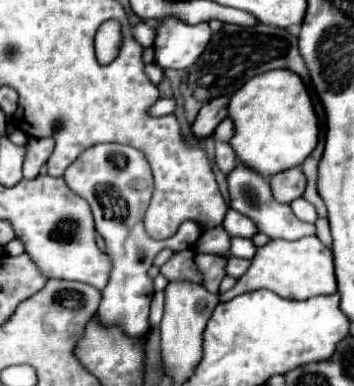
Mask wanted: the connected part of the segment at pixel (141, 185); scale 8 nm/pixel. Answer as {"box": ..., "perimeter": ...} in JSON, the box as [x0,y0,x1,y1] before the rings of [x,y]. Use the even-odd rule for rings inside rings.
{"box":[64,143,202,335],"perimeter":[[[102,143],[90,151],[84,151],[80,159],[76,159],[64,173],[66,185],[88,201],[96,231],[106,241],[106,255],[112,263],[108,285],[102,291],[102,301],[98,307],[98,317],[104,323],[120,323],[128,335],[144,335],[150,329],[148,313],[154,295],[152,279],[148,277],[148,269],[152,267],[152,259],[162,249],[184,251],[194,247],[202,229],[194,221],[186,221],[178,227],[170,241],[154,241],[146,235],[142,219],[150,205],[154,193],[154,177],[148,165],[146,155],[140,149],[120,143]],[[124,157],[126,161],[120,161]]]}

